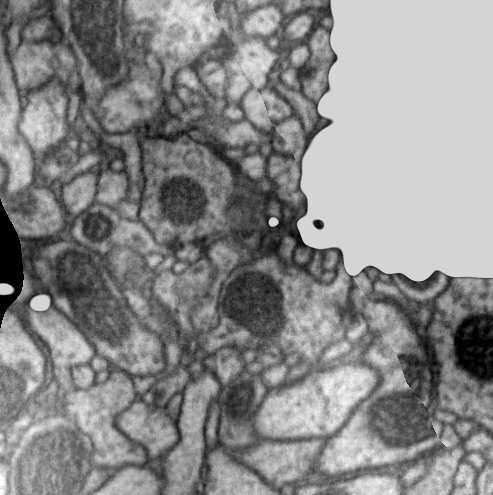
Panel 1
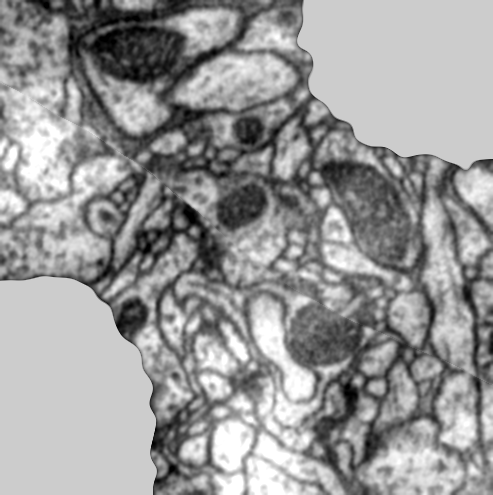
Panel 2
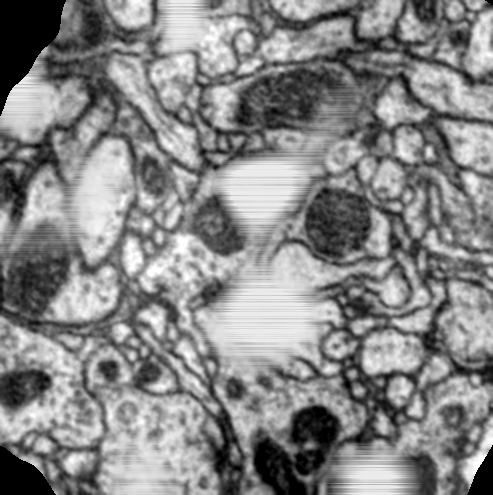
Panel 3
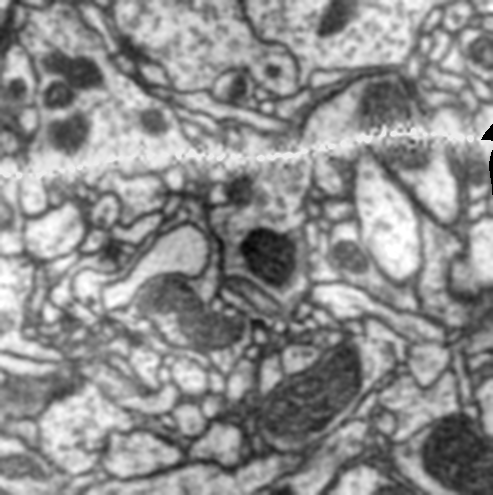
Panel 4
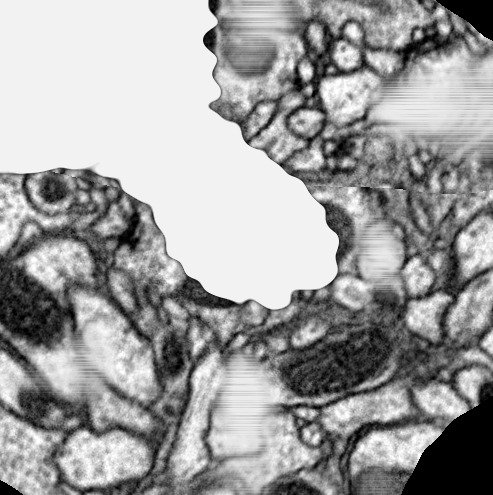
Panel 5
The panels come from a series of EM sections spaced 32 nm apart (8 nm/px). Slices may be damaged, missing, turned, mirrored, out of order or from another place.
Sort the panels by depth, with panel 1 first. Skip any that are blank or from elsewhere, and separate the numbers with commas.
1, 5, 3, 4, 2

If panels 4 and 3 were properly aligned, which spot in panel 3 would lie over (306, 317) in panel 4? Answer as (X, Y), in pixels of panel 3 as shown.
(223, 151)

